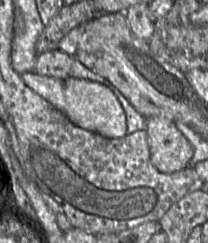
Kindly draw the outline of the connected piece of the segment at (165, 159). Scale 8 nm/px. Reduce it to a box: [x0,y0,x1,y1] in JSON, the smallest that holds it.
[145,116,192,174]

